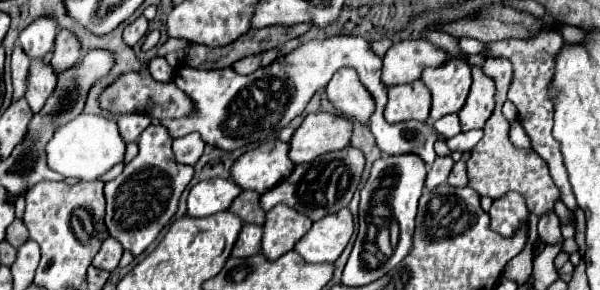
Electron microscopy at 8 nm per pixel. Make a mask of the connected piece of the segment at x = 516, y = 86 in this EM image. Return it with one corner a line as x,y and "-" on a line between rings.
541,29
535,35
531,35
529,39
505,39
499,43
489,43
485,47
485,51
481,53
481,57
499,55
499,57
505,57
513,63
513,81
509,85
509,101
515,103
515,107
519,111
517,119
525,127
527,135
531,137
531,144
535,153
549,163
551,177
561,191
561,201
573,211
577,207
577,201
573,197
573,191
571,191
571,185
567,179
567,171
563,167
559,142
551,135
555,108
549,99
549,93
547,93
547,85
549,85
551,75
553,75
553,71
551,71
553,69
553,57
561,49
561,45
563,45
563,37
559,33

